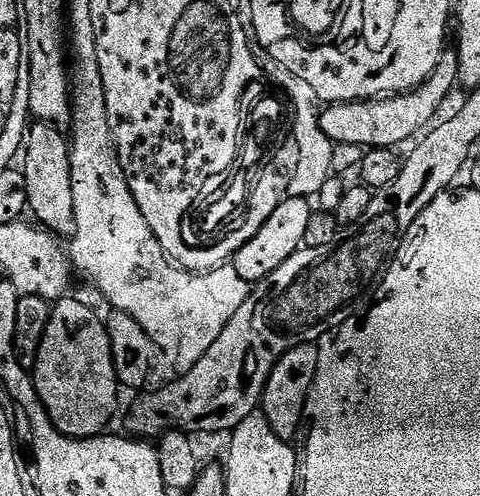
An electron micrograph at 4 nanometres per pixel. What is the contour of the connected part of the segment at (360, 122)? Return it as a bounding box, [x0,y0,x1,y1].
[320,51,458,149]

